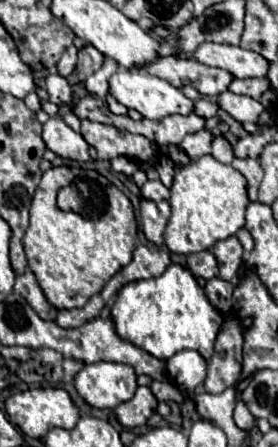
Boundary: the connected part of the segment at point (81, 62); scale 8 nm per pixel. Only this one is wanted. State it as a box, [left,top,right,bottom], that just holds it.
[66,45,104,85]

